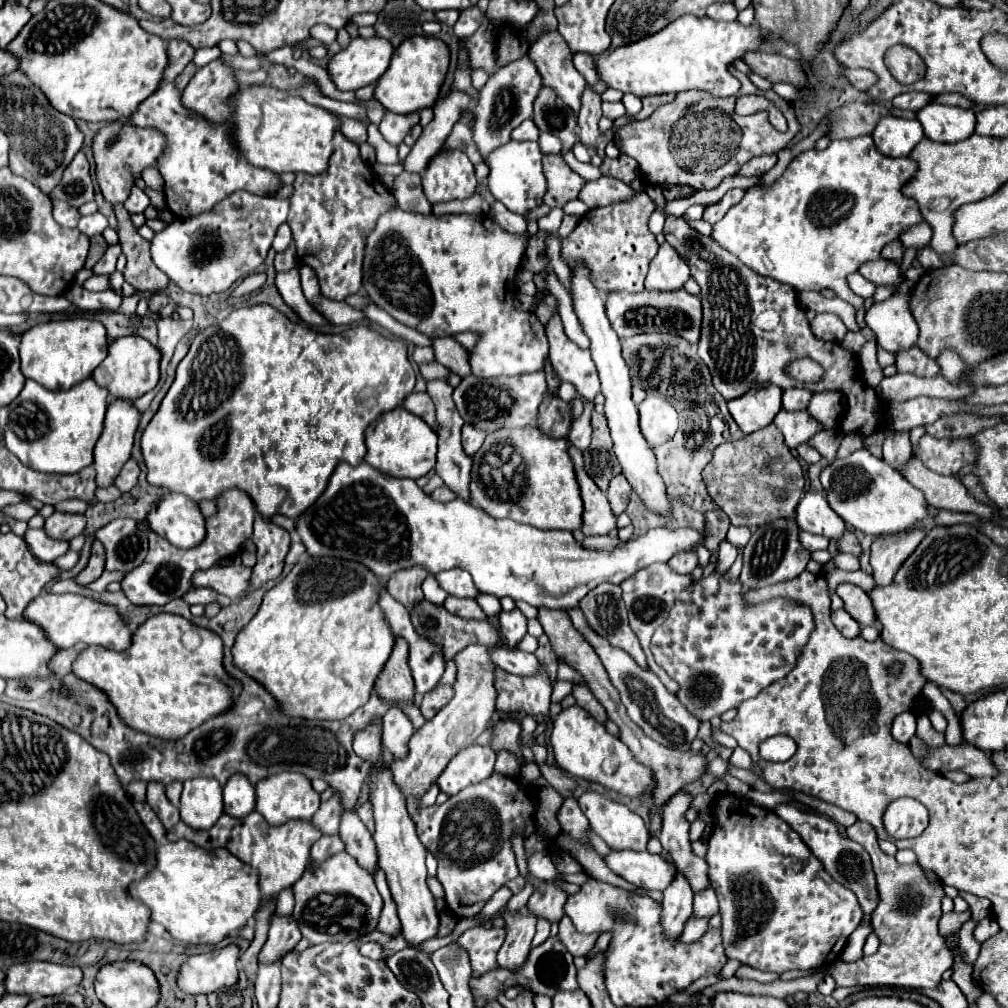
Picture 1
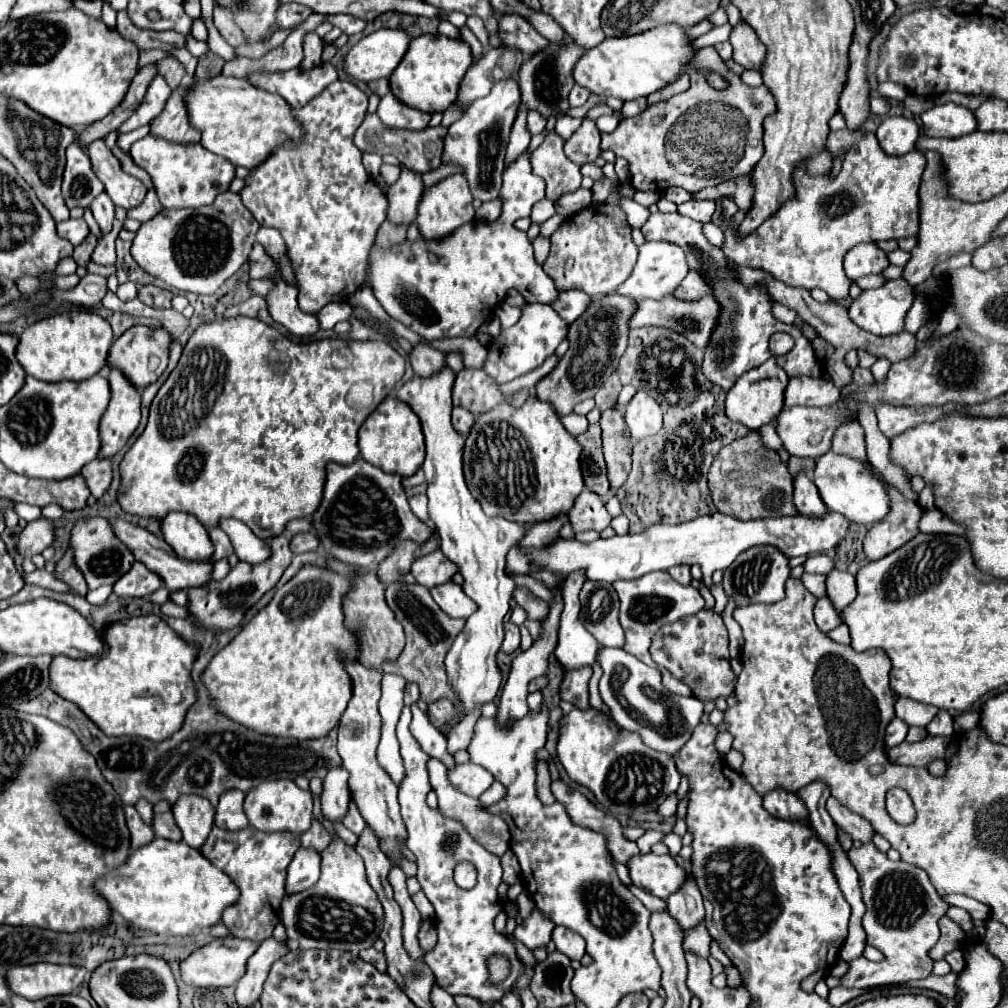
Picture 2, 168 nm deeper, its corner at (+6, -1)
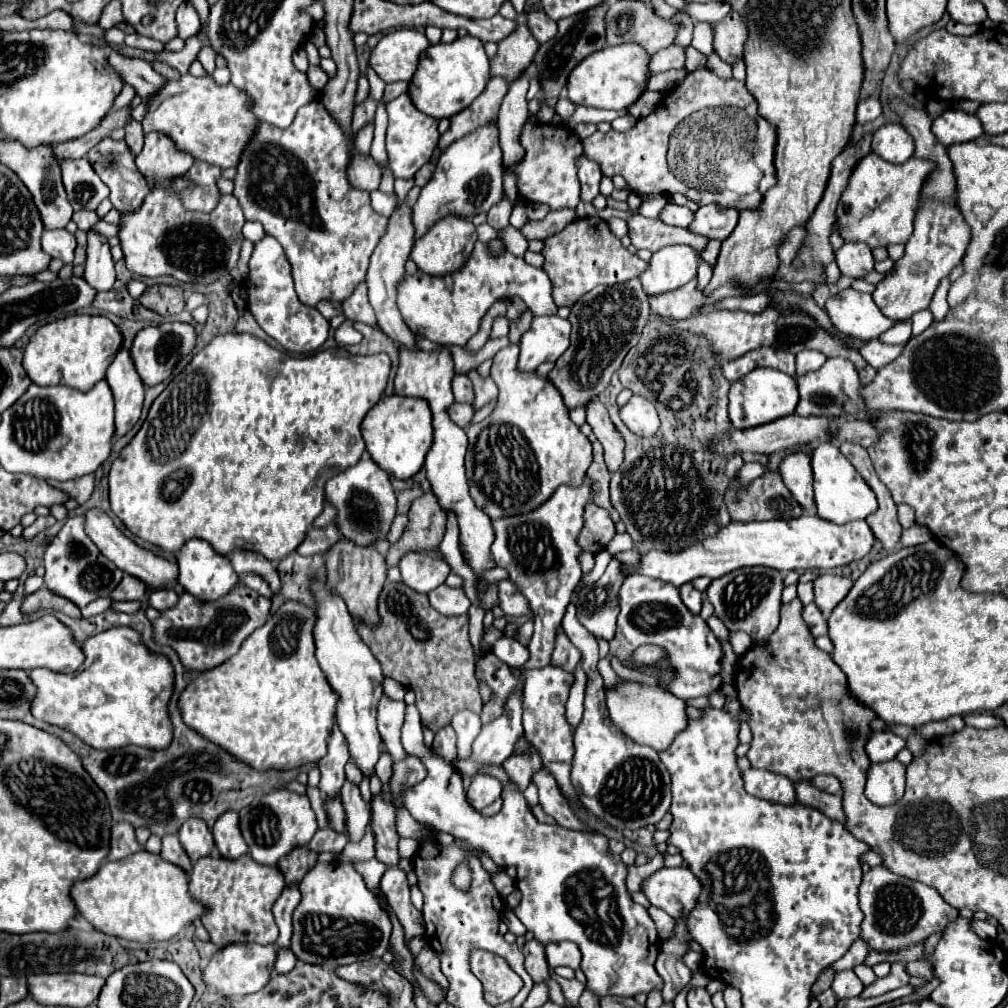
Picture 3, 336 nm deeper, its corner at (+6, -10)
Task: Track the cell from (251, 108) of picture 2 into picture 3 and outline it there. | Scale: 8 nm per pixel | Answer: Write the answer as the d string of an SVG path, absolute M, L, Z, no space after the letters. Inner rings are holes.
M192 74L180 76L180 80L168 80L166 86L152 98L144 132L166 132L180 150L192 154L196 160L204 160L218 168L236 168L246 144L258 130L258 118L252 112L250 96L232 84L220 86L210 76L196 78Z

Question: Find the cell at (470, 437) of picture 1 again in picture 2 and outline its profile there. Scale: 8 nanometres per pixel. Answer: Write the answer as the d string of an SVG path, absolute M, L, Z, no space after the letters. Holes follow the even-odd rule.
M454 407L452 409L452 423L454 423L456 431L468 435L468 431L474 423L474 415L470 415L470 411L466 411L464 407Z

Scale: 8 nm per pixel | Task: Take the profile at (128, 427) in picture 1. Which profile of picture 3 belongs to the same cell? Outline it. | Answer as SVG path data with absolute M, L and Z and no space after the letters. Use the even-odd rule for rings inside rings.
M120 350L106 372L106 382L112 388L116 404L116 432L114 438L122 438L140 418L144 402L144 384L130 360L128 350Z

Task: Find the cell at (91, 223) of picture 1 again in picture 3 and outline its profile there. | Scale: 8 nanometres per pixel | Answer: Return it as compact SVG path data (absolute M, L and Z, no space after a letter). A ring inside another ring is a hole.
M62 228L62 230L46 230L42 234L42 248L52 258L60 258L64 264L70 264L74 260L76 236L70 234L66 228Z

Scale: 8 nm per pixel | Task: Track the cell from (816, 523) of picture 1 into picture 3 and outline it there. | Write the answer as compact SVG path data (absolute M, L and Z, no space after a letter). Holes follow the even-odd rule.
M790 454L782 460L780 464L780 474L794 496L794 500L806 510L816 514L816 504L814 504L814 492L812 492L812 468L810 468L810 458L806 454Z

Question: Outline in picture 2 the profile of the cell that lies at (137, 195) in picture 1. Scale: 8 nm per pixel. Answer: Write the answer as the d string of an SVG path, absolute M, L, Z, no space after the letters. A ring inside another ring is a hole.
M96 139L88 145L88 157L92 161L94 173L104 183L106 193L110 195L114 205L132 209L144 201L148 189L144 187L144 183L140 179L122 171L120 161L106 147L104 139Z

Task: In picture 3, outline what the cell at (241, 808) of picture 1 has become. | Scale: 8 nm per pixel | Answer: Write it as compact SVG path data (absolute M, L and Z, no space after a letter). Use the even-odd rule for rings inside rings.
M224 812L214 828L212 828L212 834L214 834L214 842L216 842L216 850L222 854L222 856L228 856L228 858L238 858L238 856L244 856L248 854L248 848L246 848L246 842L242 838L242 832L240 832L240 820L238 820L238 812Z

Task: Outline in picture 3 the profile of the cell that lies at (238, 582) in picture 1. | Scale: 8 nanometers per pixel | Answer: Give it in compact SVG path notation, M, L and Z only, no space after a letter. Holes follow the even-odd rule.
M92 508L86 512L86 534L94 540L94 544L100 548L102 554L106 554L108 560L112 560L118 568L122 568L126 574L140 578L142 582L146 582L148 586L160 590L160 588L172 588L172 584L178 580L178 566L142 546L138 546L134 540L130 540L128 536L124 536L124 532L120 528L114 526L112 518L108 514L104 514L98 508Z

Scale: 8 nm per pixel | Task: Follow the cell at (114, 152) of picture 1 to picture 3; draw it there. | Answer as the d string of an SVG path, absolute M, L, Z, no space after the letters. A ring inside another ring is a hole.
M94 230L88 232L88 258L82 277L97 291L108 291L113 288L115 282L116 270L108 238Z

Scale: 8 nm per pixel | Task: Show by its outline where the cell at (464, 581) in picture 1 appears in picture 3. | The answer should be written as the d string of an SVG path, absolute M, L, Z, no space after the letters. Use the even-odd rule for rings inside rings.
M410 552L400 560L400 572L406 586L416 592L428 594L446 580L446 576L450 574L450 566L440 558Z

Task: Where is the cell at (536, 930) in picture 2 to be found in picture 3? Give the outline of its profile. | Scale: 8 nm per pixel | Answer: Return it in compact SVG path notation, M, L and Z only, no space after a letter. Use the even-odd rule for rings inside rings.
M536 938L526 940L524 948L522 948L524 956L526 956L526 970L528 974L534 978L534 982L544 982L548 980L548 962L546 962L546 952L542 942L538 942Z

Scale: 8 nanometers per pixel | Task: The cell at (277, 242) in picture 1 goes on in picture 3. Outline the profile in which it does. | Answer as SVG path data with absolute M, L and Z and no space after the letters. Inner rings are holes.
M246 222L242 232L244 232L244 238L250 240L250 242L260 242L266 236L262 224L256 224L256 222Z

